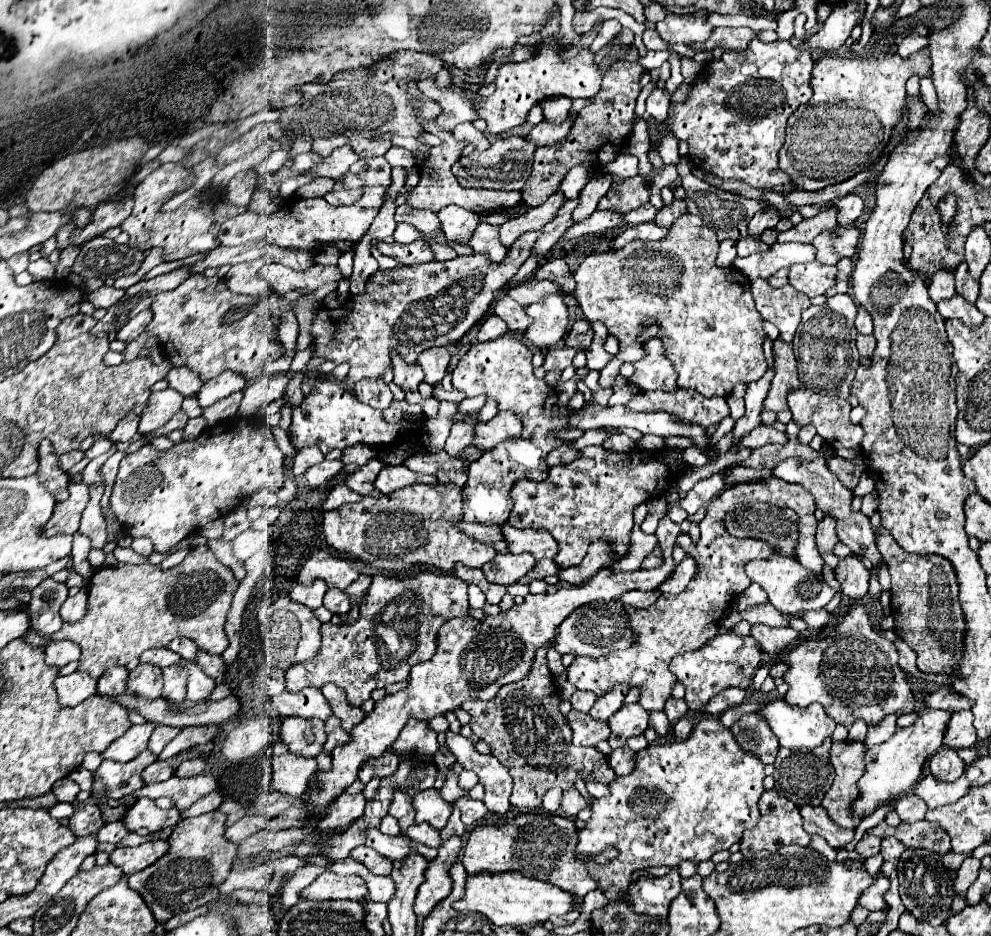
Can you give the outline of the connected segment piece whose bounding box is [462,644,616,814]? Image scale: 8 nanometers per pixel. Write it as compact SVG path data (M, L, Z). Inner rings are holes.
M550 644L538 650L530 676L516 684L506 684L504 688L500 688L494 700L470 700L462 704L462 708L470 715L472 732L480 740L484 740L490 746L492 756L496 756L500 764L504 764L508 772L512 772L514 790L510 804L520 814L538 810L542 796L554 786L570 790L574 788L574 782L578 778L584 778L590 772L602 784L612 782L612 778L616 776L608 764L608 758L596 748L576 748L572 744L572 730L564 714L560 714L558 710L560 696L556 694L558 690L546 662L548 648Z

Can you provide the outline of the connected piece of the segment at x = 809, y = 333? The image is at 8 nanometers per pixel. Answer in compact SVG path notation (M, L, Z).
M836 294L826 300L822 306L810 306L802 314L802 324L792 342L794 354L798 360L798 376L804 388L810 388L818 394L828 394L836 398L848 398L854 374L860 366L854 326L856 304L848 294Z

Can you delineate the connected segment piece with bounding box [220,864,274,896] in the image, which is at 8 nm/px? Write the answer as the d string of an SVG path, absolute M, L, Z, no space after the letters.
M258 866L258 868L250 868L246 872L230 872L230 876L226 878L226 882L220 886L220 894L226 896L238 888L250 888L250 890L266 890L268 882L272 880L272 868L270 866Z

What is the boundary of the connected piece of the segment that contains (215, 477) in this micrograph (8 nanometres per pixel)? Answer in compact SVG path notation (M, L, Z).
M230 418L216 426L206 428L198 438L180 442L168 452L160 452L154 446L142 446L134 454L128 454L120 462L120 470L112 488L112 512L126 526L130 536L148 536L156 552L170 552L182 538L198 532L212 520L224 518L246 498L260 488L278 492L284 486L282 452L274 442L270 426L256 430L246 418Z

